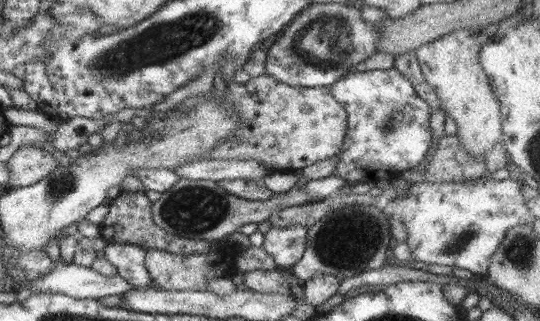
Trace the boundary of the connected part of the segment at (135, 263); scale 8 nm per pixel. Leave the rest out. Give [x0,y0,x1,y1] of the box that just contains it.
[102,243,156,287]

